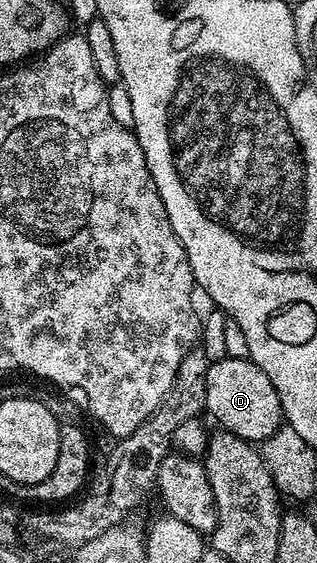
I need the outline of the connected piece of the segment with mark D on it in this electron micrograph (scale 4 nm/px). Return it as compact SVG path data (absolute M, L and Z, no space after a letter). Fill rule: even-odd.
M229 358L214 360L205 381L206 391L206 412L210 413L217 419L217 424L222 430L227 430L237 437L241 437L247 442L262 443L268 439L273 432L282 426L283 418L280 409L280 398L277 397L277 391L269 377L250 359Z

